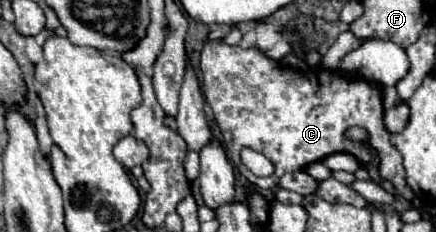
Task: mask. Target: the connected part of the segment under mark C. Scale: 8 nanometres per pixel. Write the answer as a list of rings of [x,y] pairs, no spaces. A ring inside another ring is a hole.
[[[211,40],[201,50],[203,94],[215,114],[215,122],[223,134],[225,146],[231,152],[231,160],[245,174],[249,182],[259,188],[275,188],[285,172],[297,172],[321,158],[347,152],[359,162],[373,160],[373,150],[381,160],[381,176],[395,186],[395,192],[405,200],[413,198],[413,190],[405,182],[401,154],[389,142],[389,132],[383,122],[383,98],[381,88],[373,82],[343,78],[339,72],[307,70],[297,72],[291,68],[279,68],[279,64],[263,56],[257,48],[243,50],[239,46],[227,46],[219,40]],[[353,126],[367,130],[365,142],[355,142],[345,136]],[[251,148],[261,152],[275,164],[275,174],[259,178],[241,166],[239,152]]]

